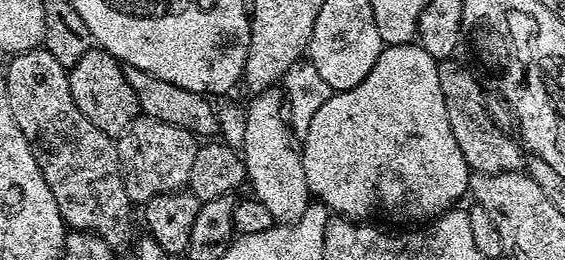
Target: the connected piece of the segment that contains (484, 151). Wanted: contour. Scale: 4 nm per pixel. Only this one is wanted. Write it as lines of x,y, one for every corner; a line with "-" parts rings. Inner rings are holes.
445,60
439,65
439,84
443,88
443,104
447,104
447,121
451,123
451,133
455,136
455,144
459,144
459,152
463,152
463,160
467,160
470,171
478,174
520,171
526,165
526,155
521,155
522,147
517,147
489,115
485,94
481,91
476,76
467,67
460,66
457,60

